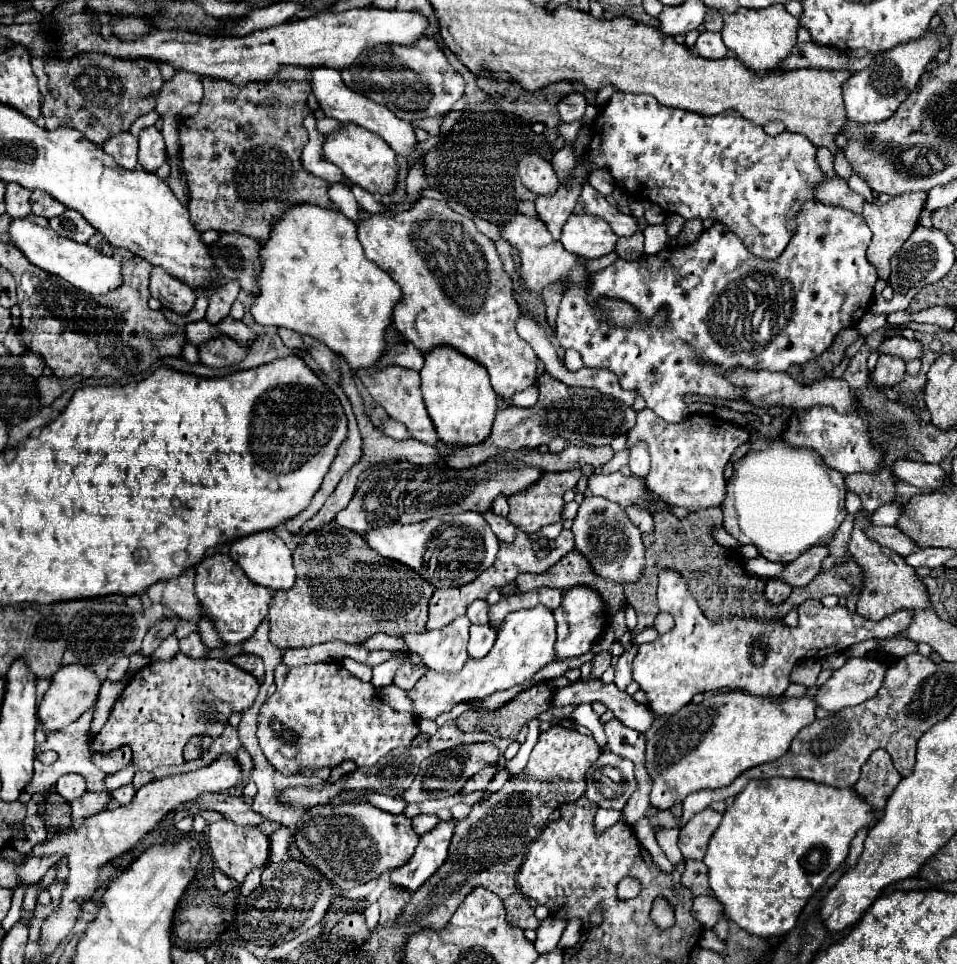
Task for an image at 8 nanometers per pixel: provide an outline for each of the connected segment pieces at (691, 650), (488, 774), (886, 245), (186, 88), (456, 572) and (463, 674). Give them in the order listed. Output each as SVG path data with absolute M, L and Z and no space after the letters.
M660 570L660 576L658 576L658 608L660 608L660 612L672 614L676 624L674 624L674 628L672 628L670 632L658 636L654 642L640 644L640 646L638 646L638 654L636 654L636 658L634 658L634 668L632 668L632 678L634 678L634 680L640 684L640 688L648 694L648 706L652 708L652 712L656 714L656 718L660 718L660 716L664 716L664 714L674 714L674 712L678 712L682 706L686 706L686 704L692 700L694 694L698 694L698 692L708 692L708 690L734 690L734 688L744 688L746 692L758 694L758 696L782 696L784 690L786 690L788 684L790 684L790 672L792 672L792 668L794 668L796 662L806 660L806 658L822 660L822 658L826 658L828 654L846 652L852 644L858 644L858 642L868 640L868 638L894 638L894 636L898 636L900 632L904 632L904 628L908 628L908 620L912 620L912 610L900 610L900 612L896 612L896 614L892 614L892 616L886 616L884 620L878 620L878 622L874 622L874 620L864 620L864 616L860 616L856 610L850 612L848 606L840 606L840 604L838 604L838 606L834 606L834 608L826 608L826 606L822 606L820 600L814 599L806 600L798 606L798 616L800 616L800 620L798 620L798 626L794 626L794 628L786 626L782 620L760 620L760 618L752 618L752 620L750 620L750 618L724 618L724 622L720 622L720 620L708 620L708 618L704 616L704 612L700 610L698 602L694 600L694 596L690 594L688 582L686 582L684 576L682 576L680 572L676 572L676 570Z
M484 768L476 776L472 776L472 780L468 780L468 784L464 786L464 794L476 792L476 790L486 790L486 784L492 780L494 774L496 774L496 768Z
M924 192L902 194L902 196L892 198L886 204L880 204L880 202L864 202L864 212L862 214L866 218L866 224L872 230L872 242L868 246L868 260L878 270L878 276L882 280L888 280L888 276L890 276L890 256L912 234L914 226L918 224L918 214L924 208L924 202L926 202L926 194Z
M176 70L174 78L164 82L164 88L156 96L156 110L164 116L164 126L172 124L172 118L190 102L202 100L202 80L194 72Z
M476 512L448 514L408 526L394 524L374 528L366 532L366 542L380 556L388 556L414 568L424 580L428 580L436 588L464 586L472 582L480 572L494 564L498 552L496 534L488 528L488 522Z
M540 604L536 608L516 610L504 618L504 624L500 626L492 650L482 660L466 662L460 672L452 674L428 672L406 694L412 698L414 712L418 718L434 720L438 714L448 712L460 700L486 698L488 694L494 694L498 690L508 690L512 686L532 680L532 676L538 670L542 670L556 658L554 642L556 642L556 620L550 608L544 608Z

